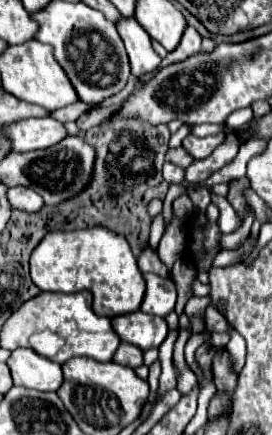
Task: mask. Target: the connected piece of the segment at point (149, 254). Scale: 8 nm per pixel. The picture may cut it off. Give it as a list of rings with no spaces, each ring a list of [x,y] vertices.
[[[146,243],[138,255],[138,267],[142,273],[156,273],[160,277],[170,277],[170,269],[160,261],[158,251],[150,247],[150,243]]]

